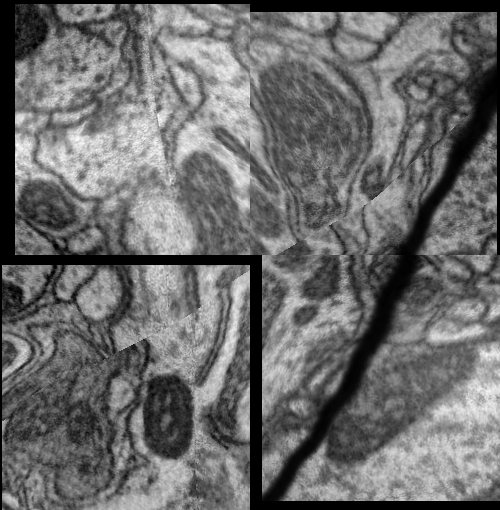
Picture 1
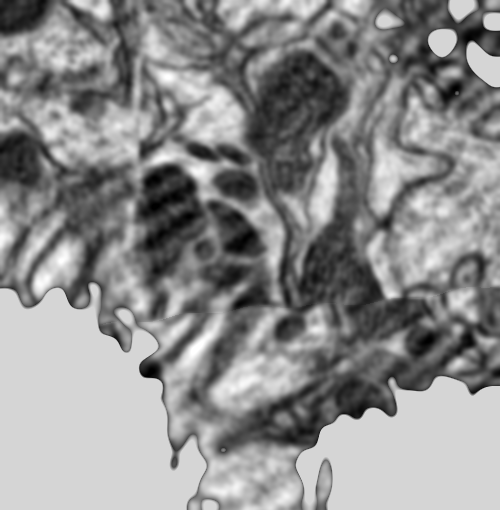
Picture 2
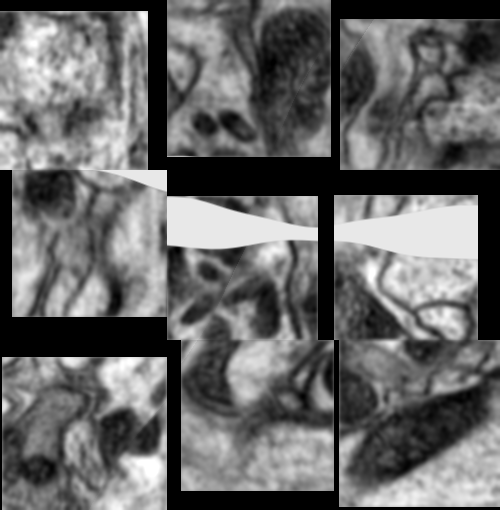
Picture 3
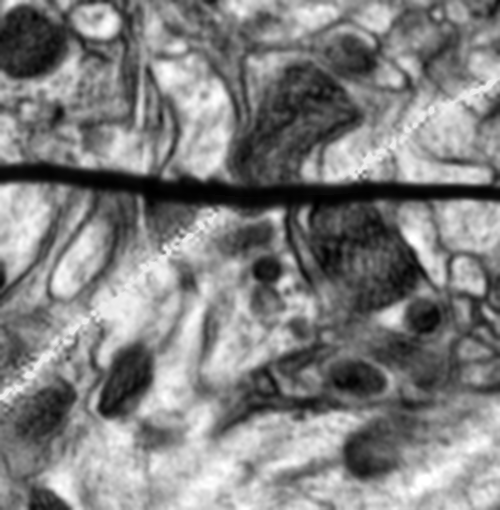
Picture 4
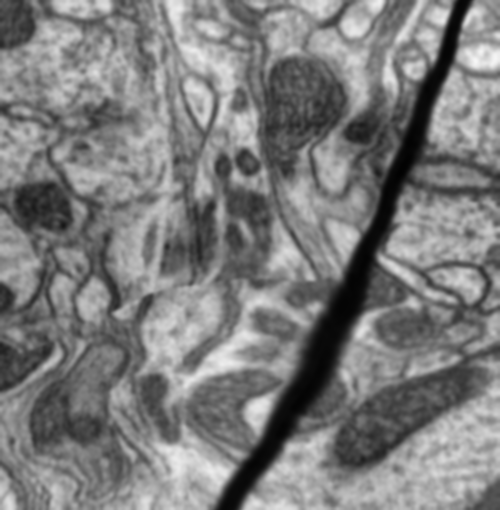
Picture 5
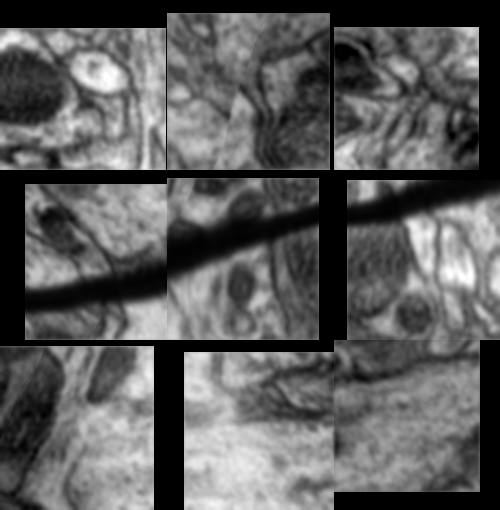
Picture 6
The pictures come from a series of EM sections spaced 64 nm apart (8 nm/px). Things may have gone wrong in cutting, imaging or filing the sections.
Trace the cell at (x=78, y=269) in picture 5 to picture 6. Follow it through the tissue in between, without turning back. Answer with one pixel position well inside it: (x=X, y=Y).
(x=95, y=263)

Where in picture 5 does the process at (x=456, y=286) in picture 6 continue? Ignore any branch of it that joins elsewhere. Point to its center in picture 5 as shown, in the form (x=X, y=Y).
(x=468, y=282)

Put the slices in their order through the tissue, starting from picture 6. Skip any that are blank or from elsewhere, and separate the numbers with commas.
6, 4, 2, 1, 3, 5

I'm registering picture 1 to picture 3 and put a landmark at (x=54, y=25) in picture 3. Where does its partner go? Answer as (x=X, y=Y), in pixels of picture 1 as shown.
(x=74, y=34)

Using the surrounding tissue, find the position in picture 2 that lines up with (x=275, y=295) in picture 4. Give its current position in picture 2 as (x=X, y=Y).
(x=302, y=325)

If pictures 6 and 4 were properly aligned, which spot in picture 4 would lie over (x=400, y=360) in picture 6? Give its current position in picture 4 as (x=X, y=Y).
(x=445, y=391)

